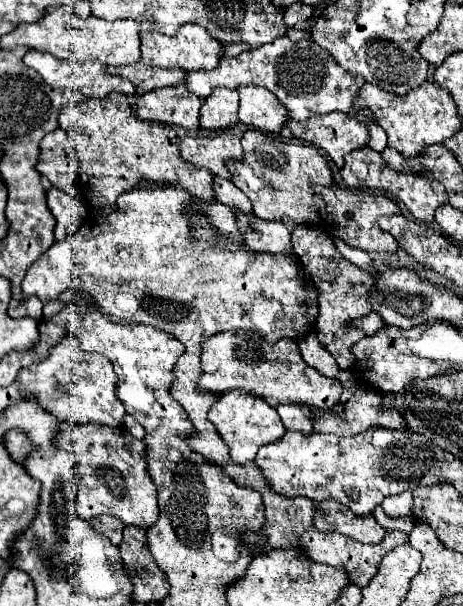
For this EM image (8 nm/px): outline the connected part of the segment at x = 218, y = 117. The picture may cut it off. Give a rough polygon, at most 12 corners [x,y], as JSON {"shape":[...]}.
{"shape":[[216,88],[202,104],[200,128],[238,122],[238,92]]}

